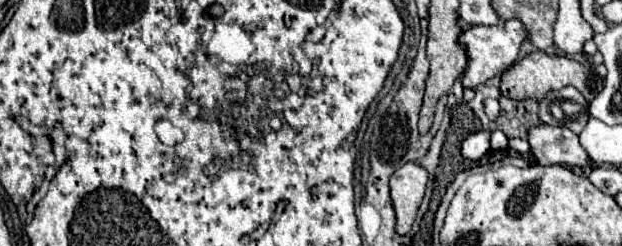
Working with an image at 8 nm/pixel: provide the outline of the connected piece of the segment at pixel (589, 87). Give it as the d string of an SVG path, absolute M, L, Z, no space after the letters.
M531 52L527 54L525 58L517 60L509 70L503 72L501 76L501 94L507 96L507 98L513 98L513 100L523 100L523 98L533 98L533 100L541 100L545 98L545 94L549 90L561 90L565 86L575 86L587 100L593 100L601 86L603 86L603 78L587 68L585 64L577 62L577 60L571 60L567 56L551 56L551 54L545 54L545 52Z

